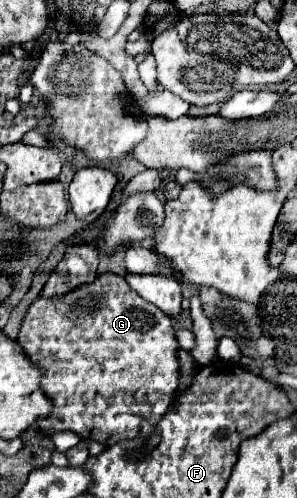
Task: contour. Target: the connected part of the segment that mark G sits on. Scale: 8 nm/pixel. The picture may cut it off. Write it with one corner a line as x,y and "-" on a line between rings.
112,272
98,274
94,282
78,286
68,294
56,294
56,298
38,296
24,314
18,342
34,364
46,368
42,388
54,402
54,410
40,422
44,432
72,430
80,438
96,440
106,446
132,440
138,436
144,418
150,422
160,420
176,390
180,366
176,360
178,344
172,320
158,306
140,298
122,276

